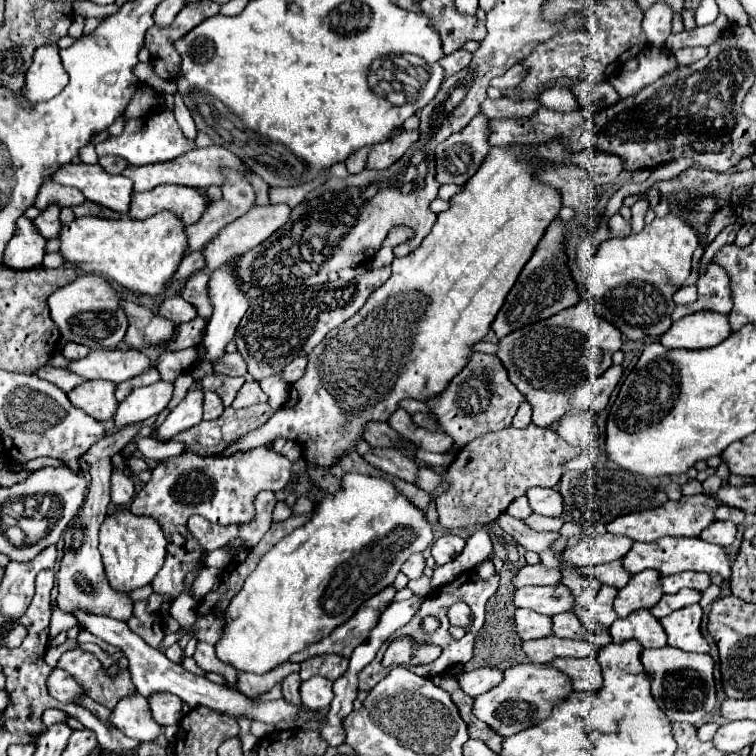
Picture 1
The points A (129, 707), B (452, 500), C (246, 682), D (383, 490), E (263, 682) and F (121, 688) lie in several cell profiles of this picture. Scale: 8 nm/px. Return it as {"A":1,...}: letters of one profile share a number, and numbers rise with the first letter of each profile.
{"A":1,"B":2,"C":3,"D":4,"E":3,"F":5}

